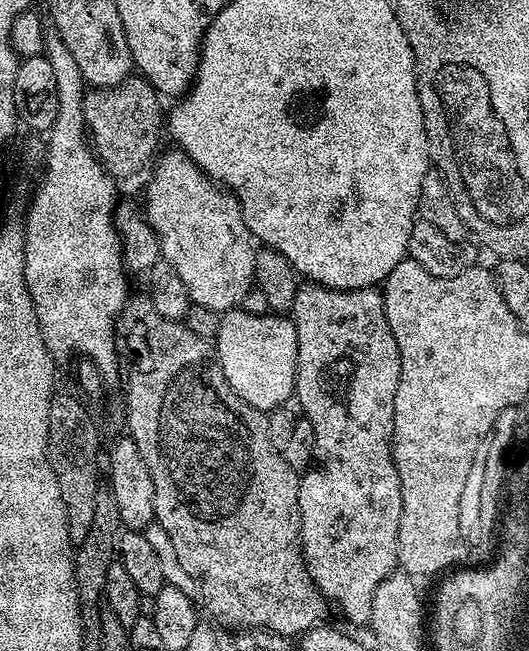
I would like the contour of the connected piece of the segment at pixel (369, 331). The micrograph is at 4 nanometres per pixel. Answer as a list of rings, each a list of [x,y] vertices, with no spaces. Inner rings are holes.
[[[304,282],[294,294],[290,319],[298,334],[298,362],[296,363],[295,403],[300,403],[303,415],[314,426],[313,465],[300,476],[298,490],[298,514],[300,515],[300,550],[304,553],[306,570],[318,586],[318,590],[333,609],[336,608],[352,624],[368,624],[370,610],[374,602],[374,590],[391,572],[397,571],[398,565],[398,526],[402,518],[402,490],[398,482],[398,470],[392,461],[392,431],[394,430],[394,394],[398,394],[400,377],[400,355],[394,334],[386,322],[383,295],[375,287],[355,288],[354,290],[334,290],[321,284]]]

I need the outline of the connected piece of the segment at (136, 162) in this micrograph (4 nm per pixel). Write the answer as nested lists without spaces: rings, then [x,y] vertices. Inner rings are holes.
[[[139,74],[128,76],[113,88],[92,88],[84,94],[84,126],[88,143],[101,166],[113,178],[132,176],[148,159],[153,159],[156,131],[162,128],[161,97]]]

